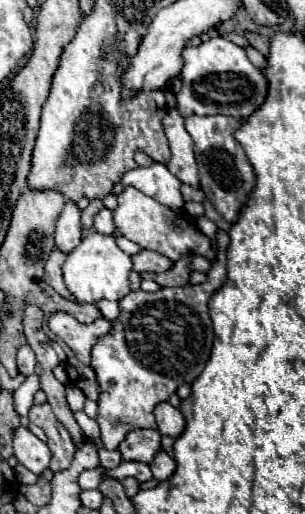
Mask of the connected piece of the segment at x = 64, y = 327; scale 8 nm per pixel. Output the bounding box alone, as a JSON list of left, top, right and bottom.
[48,311,112,365]

